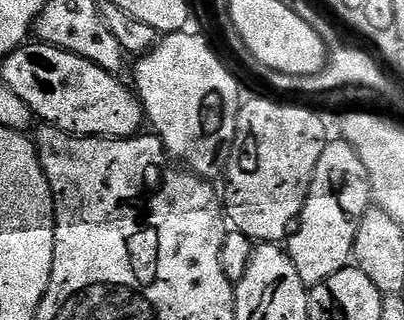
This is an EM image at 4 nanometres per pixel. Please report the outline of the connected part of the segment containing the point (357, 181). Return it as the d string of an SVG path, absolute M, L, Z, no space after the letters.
M337 137L334 143L333 140L326 142L323 157L319 157L319 165L315 165L315 177L301 210L301 218L287 240L291 261L306 287L312 289L327 281L331 273L339 273L339 269L353 263L355 237L372 203L369 170L357 150L341 137Z

